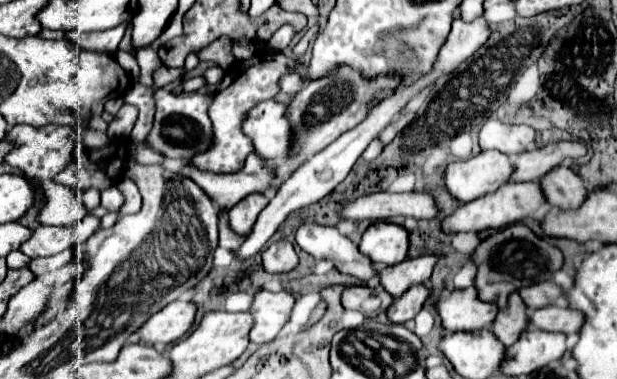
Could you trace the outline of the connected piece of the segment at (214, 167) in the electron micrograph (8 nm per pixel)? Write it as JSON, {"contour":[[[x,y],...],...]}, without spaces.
{"contour":[[[259,51],[247,61],[237,61],[229,71],[225,73],[219,91],[213,95],[213,105],[209,107],[209,117],[213,121],[213,135],[215,143],[207,153],[199,153],[191,159],[191,165],[197,165],[199,169],[209,169],[213,173],[233,173],[239,171],[245,157],[253,151],[253,143],[249,137],[243,135],[241,123],[245,113],[257,105],[259,101],[271,99],[279,93],[279,77],[285,73],[293,73],[297,69],[297,63],[293,57],[287,57],[279,51]]]}

